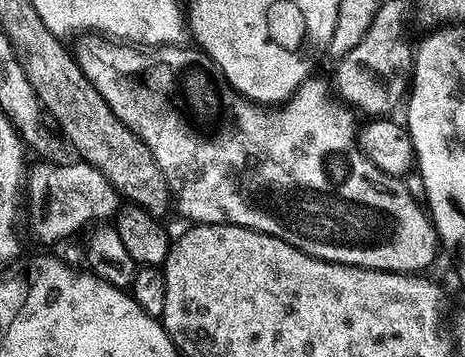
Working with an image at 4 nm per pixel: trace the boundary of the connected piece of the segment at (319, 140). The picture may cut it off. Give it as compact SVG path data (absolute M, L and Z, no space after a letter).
M164 45L164 46L149 46L147 51L129 51L129 55L125 55L125 59L129 59L129 63L133 63L133 67L137 67L137 83L133 83L133 87L101 87L99 93L102 95L103 100L107 101L107 105L111 107L112 113L115 113L116 117L119 117L119 121L127 127L127 129L134 132L142 142L149 147L153 154L154 161L157 162L159 169L162 171L163 177L166 179L166 185L168 187L168 194L171 196L171 203L177 206L177 211L181 215L186 215L187 218L193 219L194 224L200 225L202 223L233 223L237 227L249 227L252 231L262 231L268 235L274 235L279 237L283 241L287 241L291 246L297 247L300 251L306 251L307 254L313 255L317 259L326 259L328 263L346 263L348 267L369 267L373 271L396 271L398 273L421 273L424 267L432 268L435 260L439 254L439 240L437 238L437 229L433 225L432 218L427 214L426 208L413 200L413 195L404 187L400 178L383 173L383 169L379 169L375 164L367 165L367 171L363 171L363 158L361 158L361 169L357 171L355 169L355 159L349 155L349 157L339 157L339 171L337 167L333 169L333 159L329 159L325 153L331 151L333 147L337 145L347 145L347 137L359 137L359 123L353 120L353 115L348 111L350 108L346 106L344 102L324 83L323 80L317 79L318 77L310 77L289 96L280 105L262 105L260 102L254 101L251 98L246 98L241 91L237 90L228 82L226 75L220 71L215 65L215 61L203 50L198 49L196 46L190 45L190 47L183 47L184 45Z

